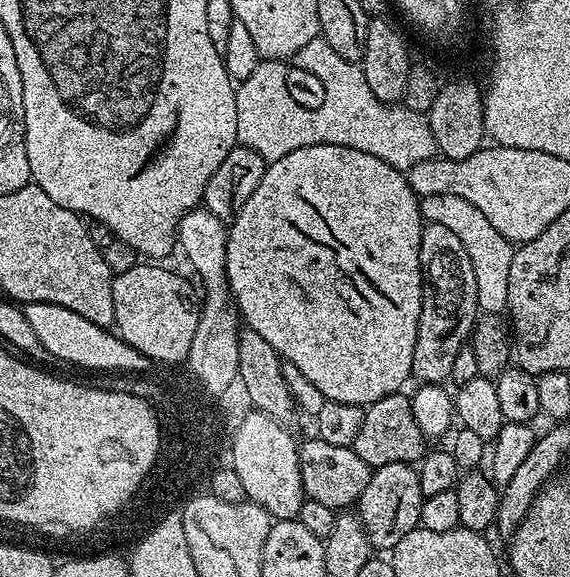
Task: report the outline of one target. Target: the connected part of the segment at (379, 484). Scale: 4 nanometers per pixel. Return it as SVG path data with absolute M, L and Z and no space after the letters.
M389 462L389 466L374 469L365 490L361 490L357 501L357 515L363 523L363 529L372 549L391 550L397 546L397 542L401 541L405 534L420 527L419 515L423 498L415 464Z

